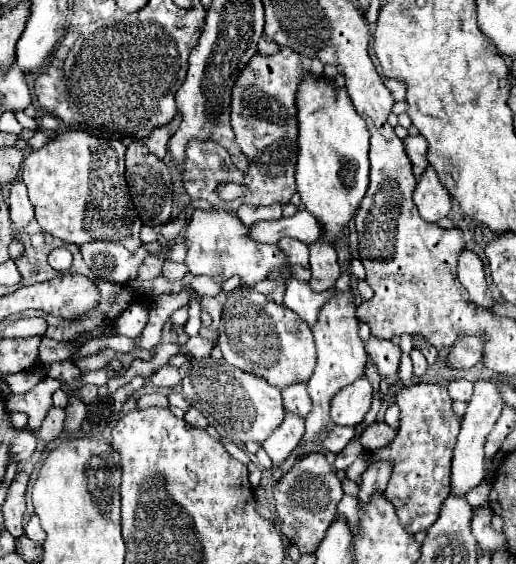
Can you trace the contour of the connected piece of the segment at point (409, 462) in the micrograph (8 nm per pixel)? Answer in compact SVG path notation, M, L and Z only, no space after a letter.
M406 385L398 389L394 401L400 407L398 433L388 447L382 451L368 451L366 457L368 463L374 463L374 459L388 459L392 463L392 477L384 493L390 503L394 503L402 527L414 535L436 523L440 505L450 493L450 463L460 431L460 417L454 415L450 407L452 399L442 385Z

